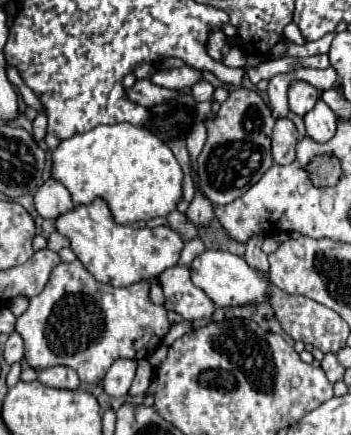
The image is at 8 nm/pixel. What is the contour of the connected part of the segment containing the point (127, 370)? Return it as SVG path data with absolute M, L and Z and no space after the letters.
M117 359L105 379L103 379L103 389L107 395L111 397L123 397L127 395L129 387L131 387L131 381L135 377L135 369L137 369L137 361L133 359Z

